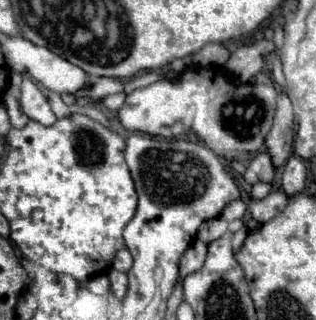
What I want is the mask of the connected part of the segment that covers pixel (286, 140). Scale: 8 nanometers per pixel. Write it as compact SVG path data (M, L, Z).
M280 93L274 125L270 135L266 137L266 151L272 157L274 169L280 169L288 161L288 157L292 155L292 143L294 143L292 103L286 93Z

